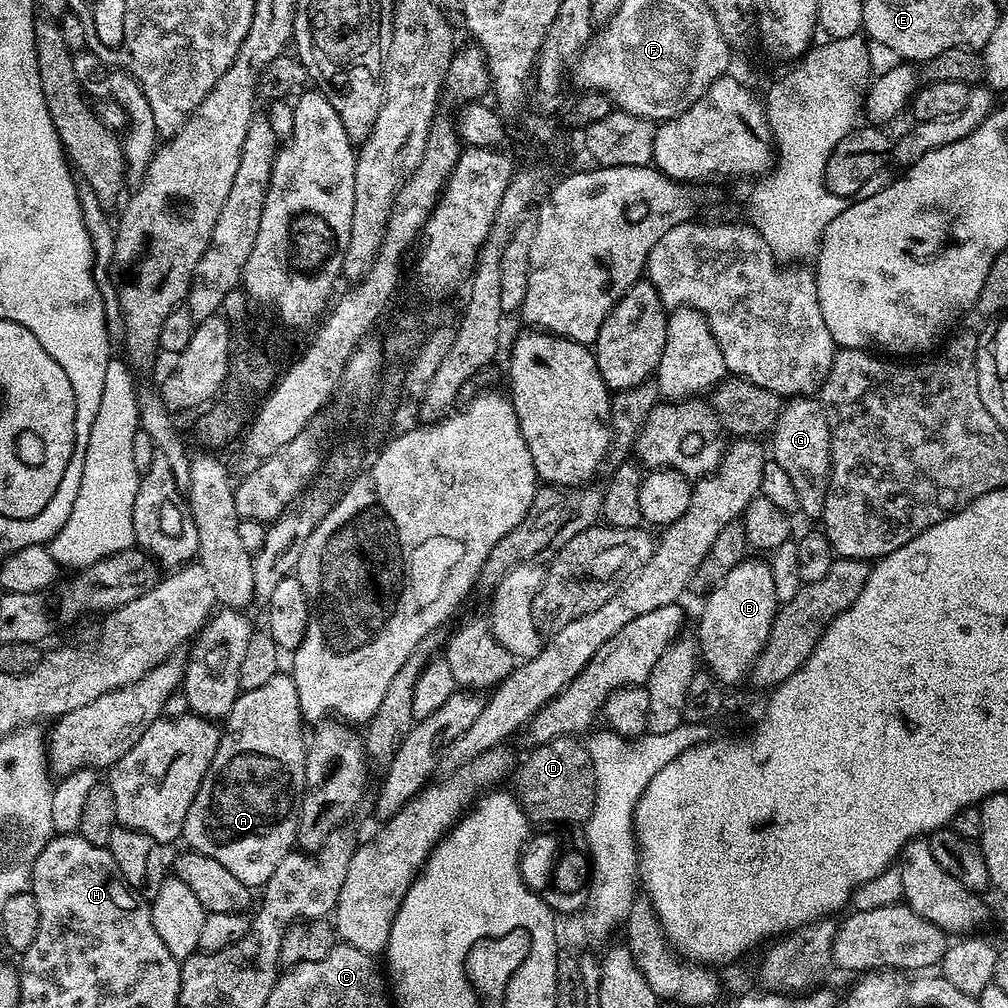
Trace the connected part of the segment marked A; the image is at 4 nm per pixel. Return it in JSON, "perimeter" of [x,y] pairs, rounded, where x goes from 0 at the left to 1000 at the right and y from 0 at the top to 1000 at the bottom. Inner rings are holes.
{"perimeter":[[[276,669],[272,673],[268,673],[268,677],[256,681],[256,685],[239,686],[221,715],[221,729],[218,731],[218,739],[196,780],[196,788],[192,788],[192,796],[188,796],[188,804],[183,813],[185,833],[187,829],[186,840],[191,845],[199,845],[216,855],[220,855],[220,859],[224,859],[224,863],[228,863],[228,867],[232,867],[232,871],[236,871],[251,883],[264,877],[268,867],[272,867],[276,855],[280,855],[280,851],[291,844],[292,838],[295,836],[294,816],[298,814],[298,793],[302,787],[302,748],[304,745],[303,731],[298,731],[298,718],[300,719],[300,711],[296,696],[296,685],[292,681],[289,670]]]}

